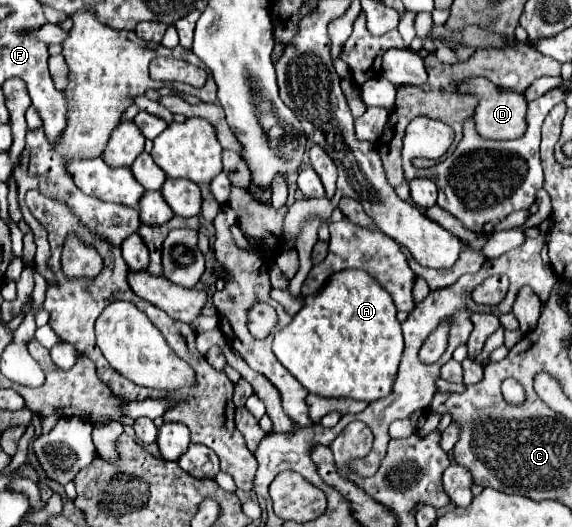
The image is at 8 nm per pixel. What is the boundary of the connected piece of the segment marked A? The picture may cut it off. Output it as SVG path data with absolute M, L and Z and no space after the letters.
M348 269L348 271L340 271L340 273L332 275L328 279L328 283L324 285L324 289L320 289L314 295L304 297L304 307L292 317L292 323L274 335L274 355L278 357L278 361L308 389L308 393L314 393L320 397L352 397L352 399L362 399L368 403L372 403L374 399L382 399L392 389L392 383L394 383L396 373L398 373L398 363L400 363L402 351L404 351L402 329L400 329L400 321L396 319L396 307L392 303L392 297L380 287L380 283L376 283L376 279L370 273L364 273L358 269Z

